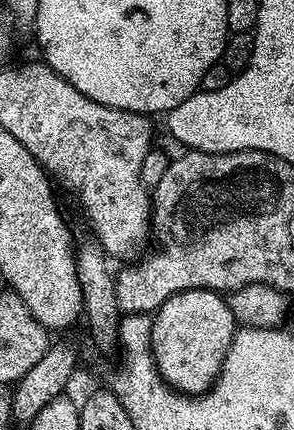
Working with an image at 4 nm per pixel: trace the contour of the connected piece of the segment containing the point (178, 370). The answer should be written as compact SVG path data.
M186 290L169 296L151 318L151 354L155 358L155 367L168 386L181 394L203 394L210 390L215 378L225 364L231 342L235 338L237 323L230 301L218 290Z

